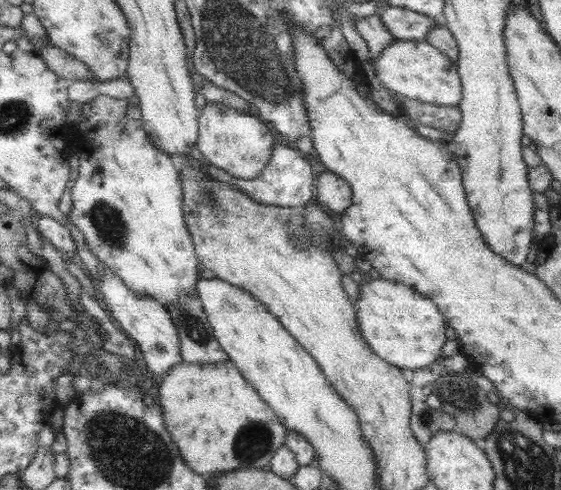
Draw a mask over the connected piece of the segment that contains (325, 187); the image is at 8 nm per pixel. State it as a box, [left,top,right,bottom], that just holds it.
[316,168,354,215]

